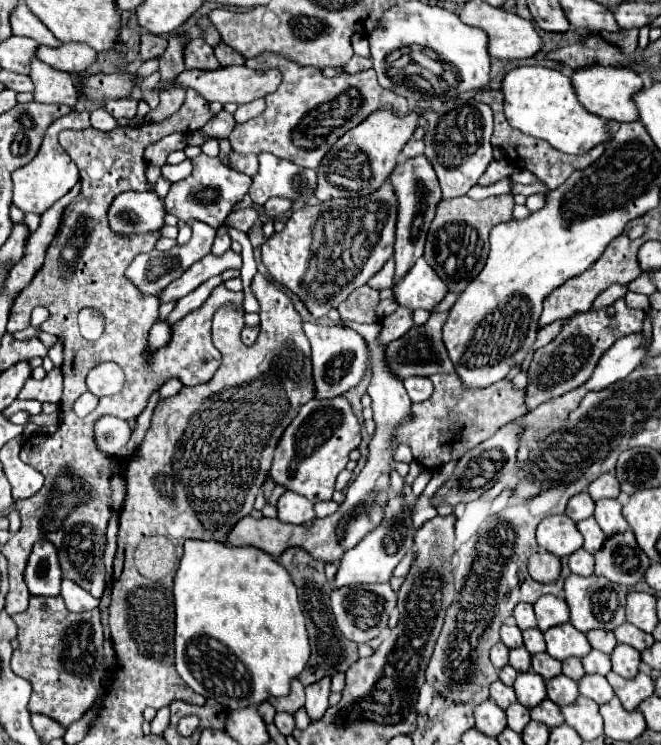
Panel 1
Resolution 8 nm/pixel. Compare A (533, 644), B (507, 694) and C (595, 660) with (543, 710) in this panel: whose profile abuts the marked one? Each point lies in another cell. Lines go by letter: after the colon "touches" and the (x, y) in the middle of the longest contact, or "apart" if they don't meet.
A: apart
B: apart
C: apart

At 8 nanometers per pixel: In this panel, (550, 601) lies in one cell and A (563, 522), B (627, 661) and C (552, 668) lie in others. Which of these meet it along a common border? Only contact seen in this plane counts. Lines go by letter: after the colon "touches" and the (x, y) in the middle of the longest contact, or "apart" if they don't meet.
A: apart
B: apart
C: apart

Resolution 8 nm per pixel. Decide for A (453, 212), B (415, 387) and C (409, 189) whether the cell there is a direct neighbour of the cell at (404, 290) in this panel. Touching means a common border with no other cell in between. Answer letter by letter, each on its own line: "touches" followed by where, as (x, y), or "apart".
A: touches (436, 272)
B: apart
C: touches (408, 271)

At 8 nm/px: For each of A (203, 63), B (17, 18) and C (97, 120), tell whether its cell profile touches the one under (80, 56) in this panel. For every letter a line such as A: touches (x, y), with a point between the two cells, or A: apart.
A: apart
B: touches (51, 46)
C: apart

